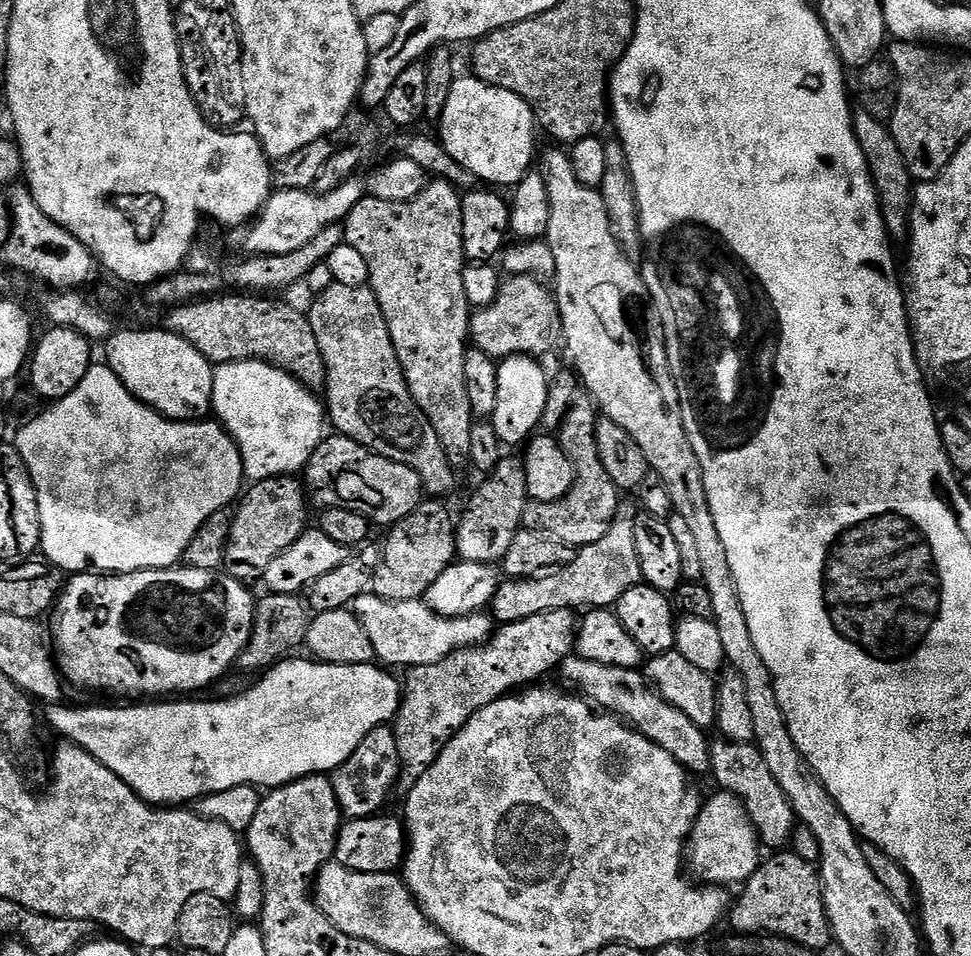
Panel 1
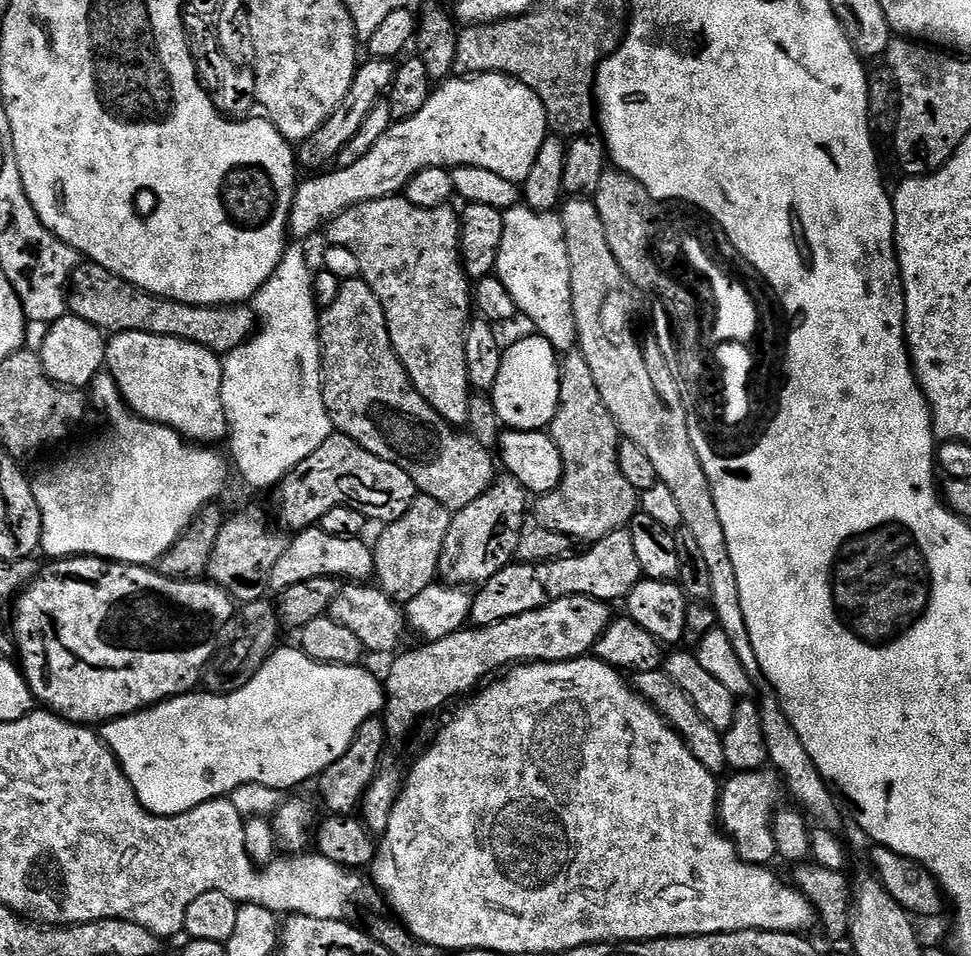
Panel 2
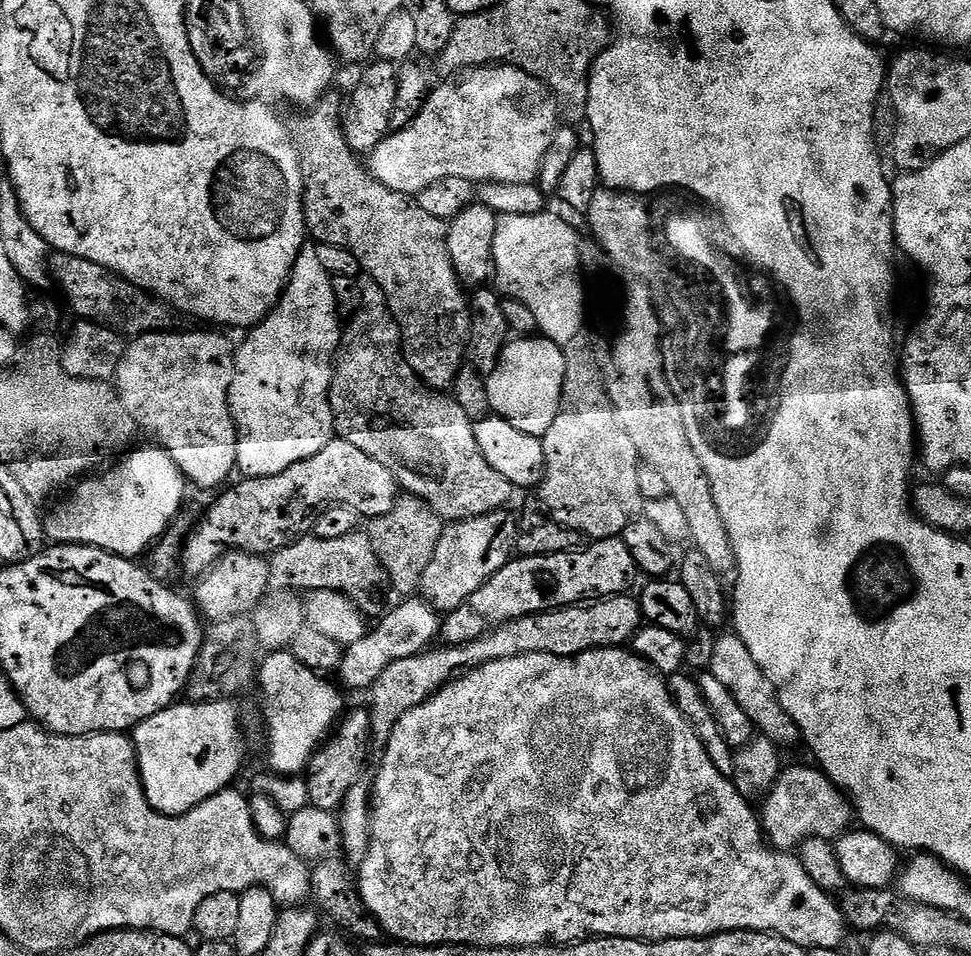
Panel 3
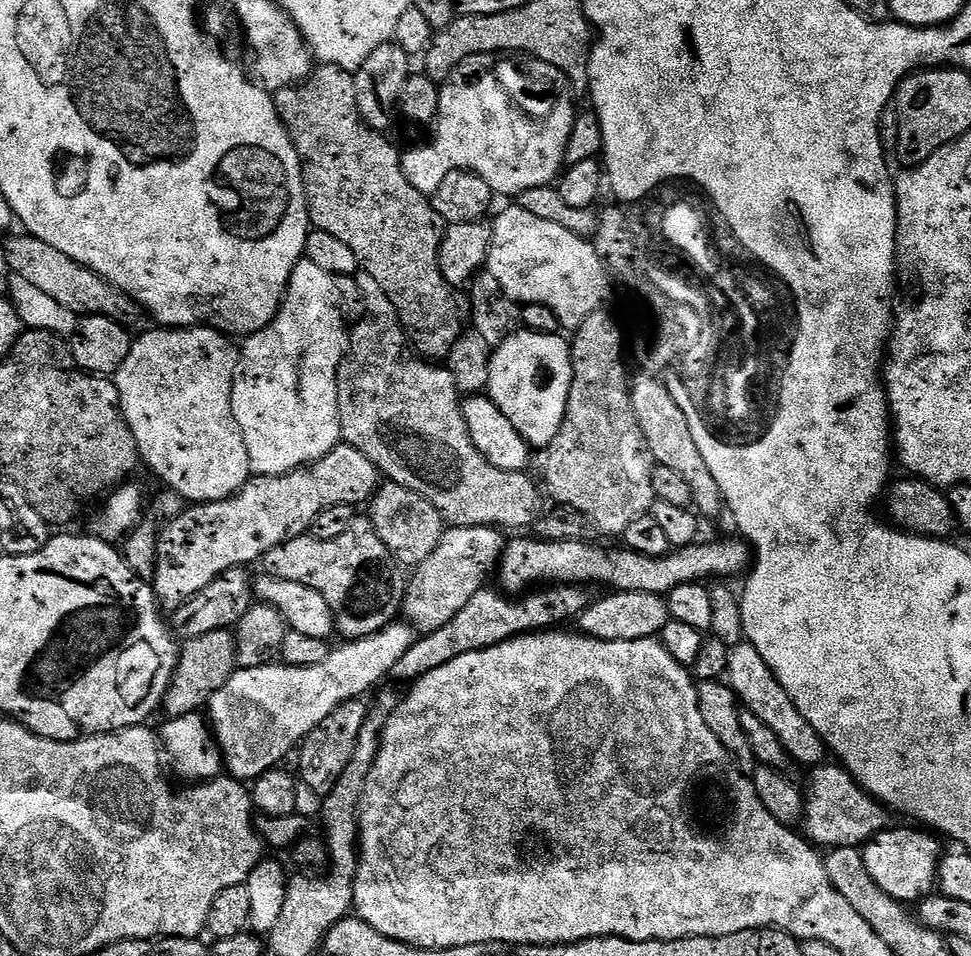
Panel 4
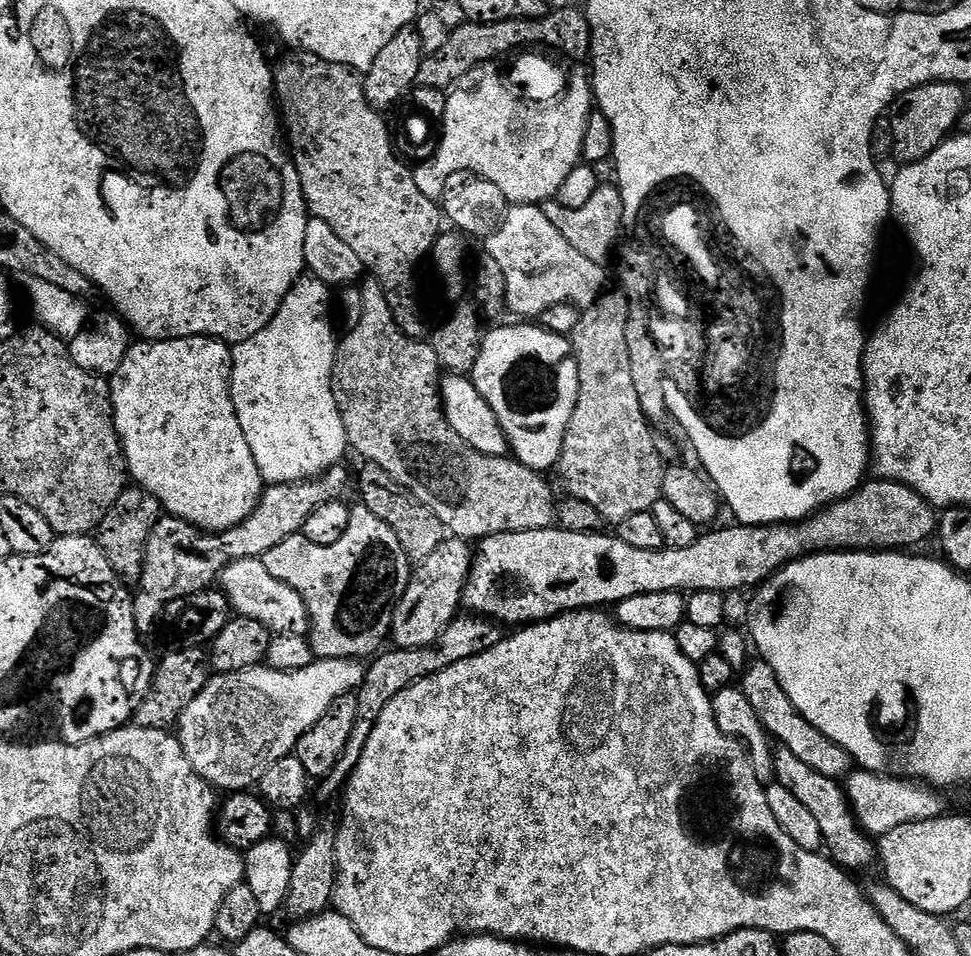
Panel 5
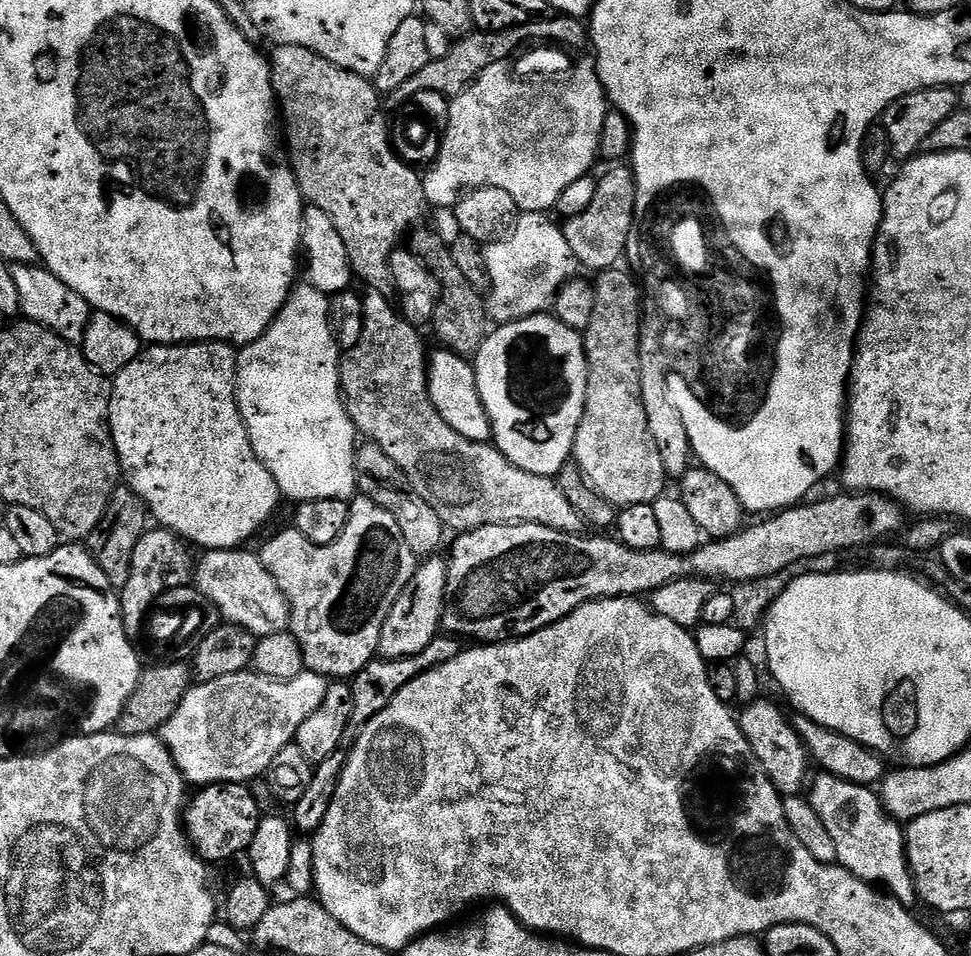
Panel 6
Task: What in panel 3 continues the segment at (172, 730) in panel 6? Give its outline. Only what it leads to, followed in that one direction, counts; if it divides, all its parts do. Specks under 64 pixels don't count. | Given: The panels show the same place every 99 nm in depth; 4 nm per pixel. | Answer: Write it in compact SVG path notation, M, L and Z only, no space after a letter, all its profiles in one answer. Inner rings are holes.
M408 598L400 602L397 608L389 607L384 615L379 617L377 624L380 625L377 628L375 625L362 638L362 642L354 642L345 647L344 657L338 669L338 677L340 676L341 680L339 683L345 689L371 689L372 684L391 662L420 655L421 652L433 647L434 641L439 637L441 623L441 613L422 598Z

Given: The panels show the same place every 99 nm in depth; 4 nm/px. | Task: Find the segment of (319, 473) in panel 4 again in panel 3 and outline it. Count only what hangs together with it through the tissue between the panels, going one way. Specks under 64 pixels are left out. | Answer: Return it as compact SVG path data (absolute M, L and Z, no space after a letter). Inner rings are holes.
M339 438L322 446L314 458L294 462L282 474L244 478L239 482L224 490L229 492L221 491L221 496L207 505L204 517L189 534L180 563L185 577L204 576L228 552L271 557L272 553L309 535L316 519L335 504L354 506L361 517L375 518L389 512L398 499L398 485L392 471L370 458L370 454L362 454L358 446L350 446L350 442Z

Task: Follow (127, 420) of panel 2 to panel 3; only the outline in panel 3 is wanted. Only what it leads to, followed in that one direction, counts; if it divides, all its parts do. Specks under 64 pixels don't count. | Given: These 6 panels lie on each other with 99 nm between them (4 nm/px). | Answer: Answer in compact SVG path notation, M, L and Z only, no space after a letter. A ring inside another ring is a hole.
M159 446L151 447L129 451L113 472L104 470L79 481L71 489L72 497L62 501L49 516L47 513L47 539L57 545L89 544L116 556L143 557L180 513L190 489L170 454Z

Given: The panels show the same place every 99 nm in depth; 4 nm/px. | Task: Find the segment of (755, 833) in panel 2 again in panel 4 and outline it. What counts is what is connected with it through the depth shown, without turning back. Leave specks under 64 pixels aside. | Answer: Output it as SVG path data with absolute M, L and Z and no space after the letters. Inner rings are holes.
M825 762L813 767L811 772L808 792L806 788L802 832L813 845L824 850L860 848L889 827L889 809L866 792L839 763Z

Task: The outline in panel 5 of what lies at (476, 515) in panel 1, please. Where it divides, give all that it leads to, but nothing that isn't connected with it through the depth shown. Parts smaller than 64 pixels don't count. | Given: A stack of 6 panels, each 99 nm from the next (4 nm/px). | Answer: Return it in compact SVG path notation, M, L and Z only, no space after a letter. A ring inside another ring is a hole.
M445 538L437 548L430 553L430 558L419 561L413 567L412 576L406 586L406 594L398 602L392 619L392 630L390 640L397 648L421 648L430 646L450 626L450 622L456 619L464 603L464 587L468 581L468 575L472 569L472 557L474 548L467 540Z

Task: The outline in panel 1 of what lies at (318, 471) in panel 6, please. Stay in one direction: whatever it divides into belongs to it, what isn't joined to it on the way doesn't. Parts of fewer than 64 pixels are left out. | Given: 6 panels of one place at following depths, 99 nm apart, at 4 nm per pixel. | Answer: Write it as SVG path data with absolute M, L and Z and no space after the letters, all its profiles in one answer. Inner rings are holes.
M239 360L233 364L219 365L215 369L212 412L234 438L242 454L245 481L255 482L303 473L314 450L318 450L326 435L326 408L321 401L319 404L316 400L319 400L317 393L301 384L295 376L262 360Z

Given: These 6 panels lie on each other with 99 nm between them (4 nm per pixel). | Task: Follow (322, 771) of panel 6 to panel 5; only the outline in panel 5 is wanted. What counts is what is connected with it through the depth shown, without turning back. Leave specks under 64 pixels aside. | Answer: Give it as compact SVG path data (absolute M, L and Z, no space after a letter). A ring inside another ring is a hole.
M460 614L442 630L442 634L430 646L421 648L397 648L392 652L384 650L367 665L364 680L355 693L358 698L358 719L354 722L354 730L350 733L350 742L346 742L346 750L342 750L342 758L338 758L334 770L324 780L319 781L320 796L324 800L332 800L343 793L348 779L358 766L358 758L362 758L362 750L366 750L366 742L370 742L370 734L374 726L378 726L378 718L382 718L382 710L402 694L410 686L414 686L422 678L438 674L466 658L474 658L478 654L486 654L486 650L494 650L498 642L506 635L505 629L495 620L475 614Z

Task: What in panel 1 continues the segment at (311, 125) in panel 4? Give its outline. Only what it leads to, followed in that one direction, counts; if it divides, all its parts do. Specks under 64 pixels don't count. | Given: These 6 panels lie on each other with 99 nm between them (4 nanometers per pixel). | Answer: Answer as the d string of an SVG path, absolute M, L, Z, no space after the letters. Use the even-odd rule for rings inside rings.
M432 178L416 200L386 202L365 198L343 221L345 244L354 246L354 250L366 258L368 284L378 298L382 318L386 318L390 342L394 342L406 386L422 414L426 414L430 426L434 426L434 434L438 434L438 442L456 470L469 467L470 430L474 423L470 398L466 394L464 355L470 347L470 305L462 286L466 261L462 250L461 195L461 189L455 188L449 180Z

